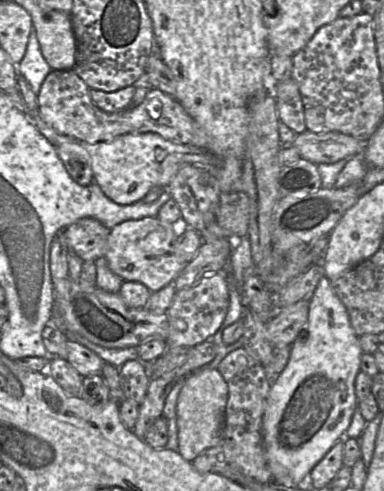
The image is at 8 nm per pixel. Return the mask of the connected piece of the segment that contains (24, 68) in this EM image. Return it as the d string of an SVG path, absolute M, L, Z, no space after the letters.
M33 27L29 35L24 57L17 64L17 72L26 79L32 91L38 94L43 81L51 70L51 67L42 55Z

